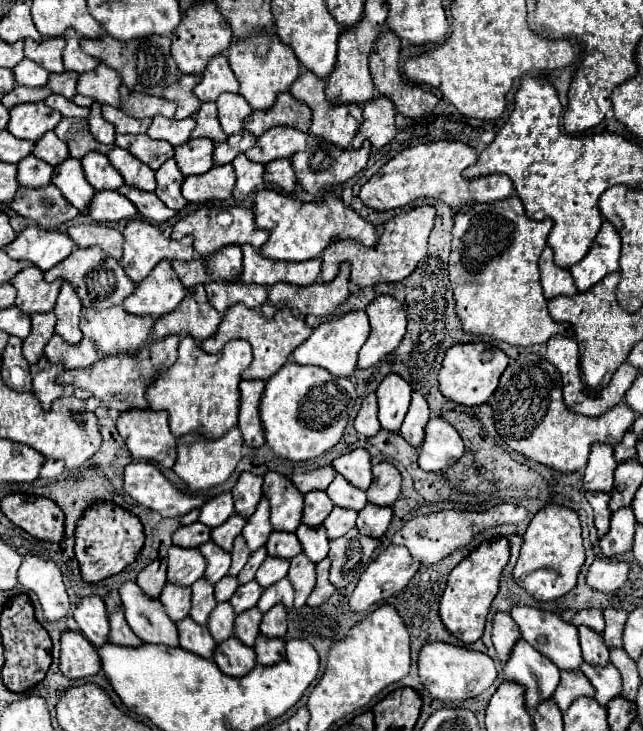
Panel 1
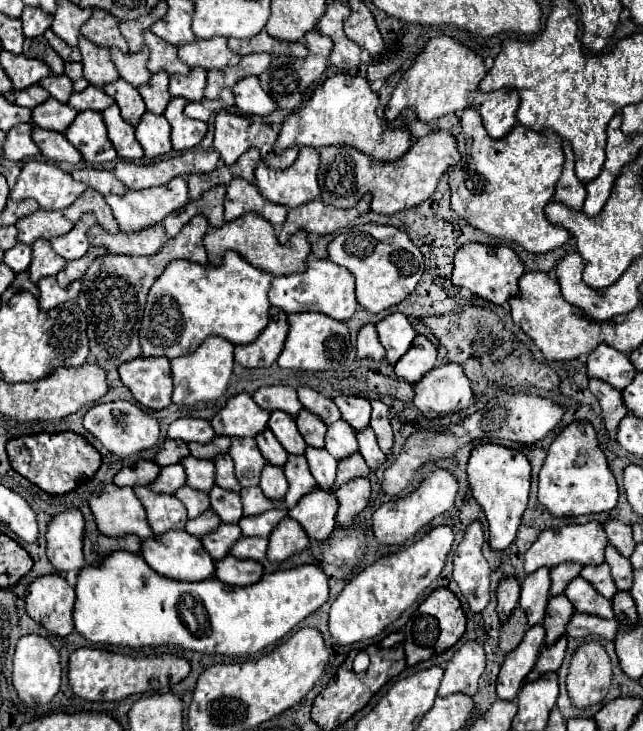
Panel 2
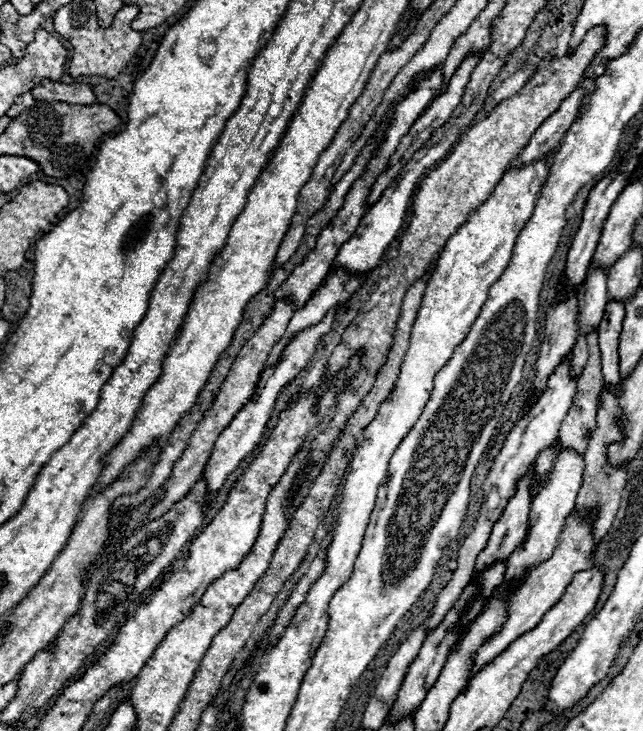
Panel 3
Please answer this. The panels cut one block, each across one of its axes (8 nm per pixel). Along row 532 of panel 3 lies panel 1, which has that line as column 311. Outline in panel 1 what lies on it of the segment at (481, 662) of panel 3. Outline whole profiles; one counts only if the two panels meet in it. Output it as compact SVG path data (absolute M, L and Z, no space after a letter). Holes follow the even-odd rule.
M304 552L294 556L294 560L290 560L288 578L296 590L296 600L294 600L296 608L302 608L306 604L310 592L314 590L314 584L316 584L316 570L314 568L316 568L316 564L310 562Z

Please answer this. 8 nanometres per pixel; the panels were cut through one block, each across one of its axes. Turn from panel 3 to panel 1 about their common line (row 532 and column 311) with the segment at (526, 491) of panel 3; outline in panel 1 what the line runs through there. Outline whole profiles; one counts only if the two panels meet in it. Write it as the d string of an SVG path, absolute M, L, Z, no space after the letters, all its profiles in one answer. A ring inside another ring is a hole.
M316 490L316 492L308 492L304 494L304 516L302 522L308 526L320 526L326 516L330 514L330 510L334 508L332 500L328 498L328 494L324 490Z

